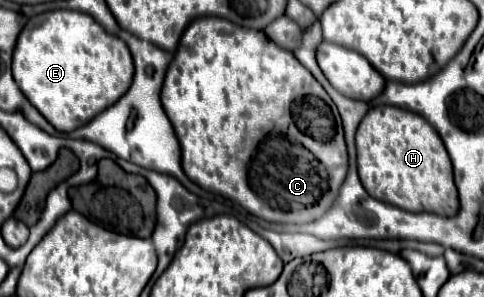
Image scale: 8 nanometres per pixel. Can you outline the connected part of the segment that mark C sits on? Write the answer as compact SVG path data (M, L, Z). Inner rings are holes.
M198 17L198 19L194 19L186 27L186 31L184 31L180 43L178 43L174 59L172 59L168 71L166 71L166 79L164 79L164 87L162 87L160 97L162 97L162 107L164 107L172 127L176 131L180 147L182 147L182 169L202 189L212 191L212 193L220 193L220 195L240 203L252 215L262 217L266 221L276 221L276 223L314 221L316 217L326 213L326 209L334 203L334 197L338 195L338 189L340 189L340 185L346 177L346 169L348 169L348 153L346 153L342 123L340 123L336 105L326 95L322 85L310 75L310 71L304 65L298 65L298 59L292 55L292 51L286 51L286 49L274 45L262 31L242 29L240 25L234 25L234 23L230 23L222 17Z

